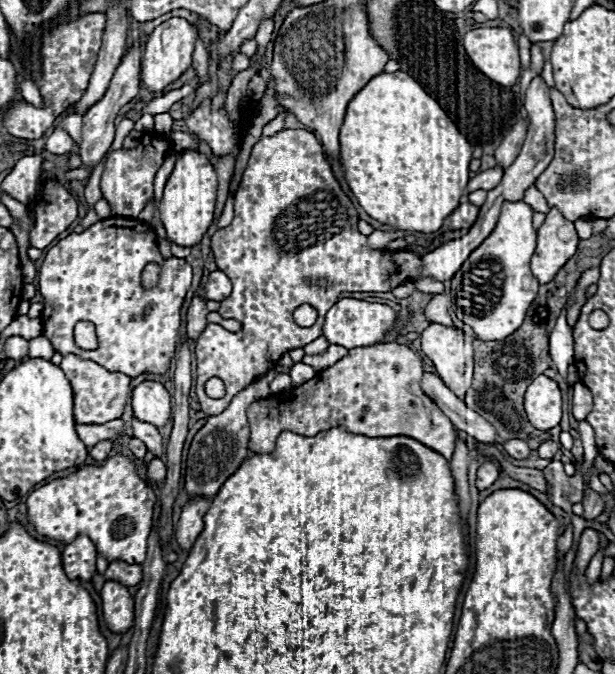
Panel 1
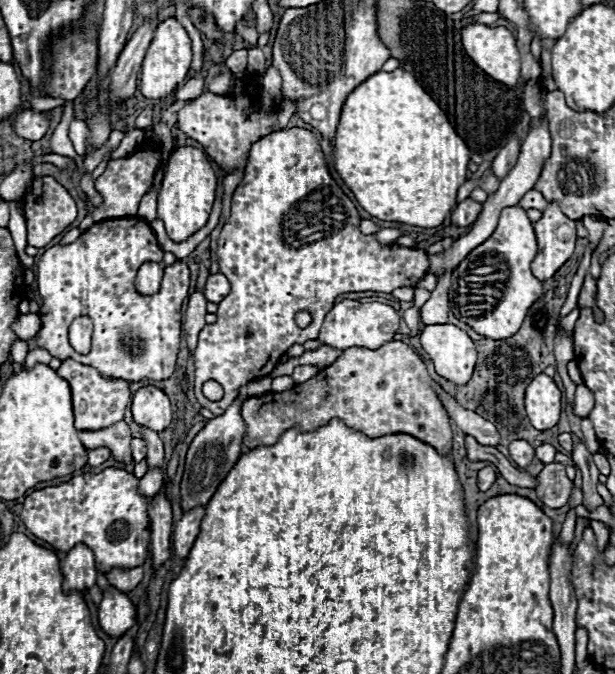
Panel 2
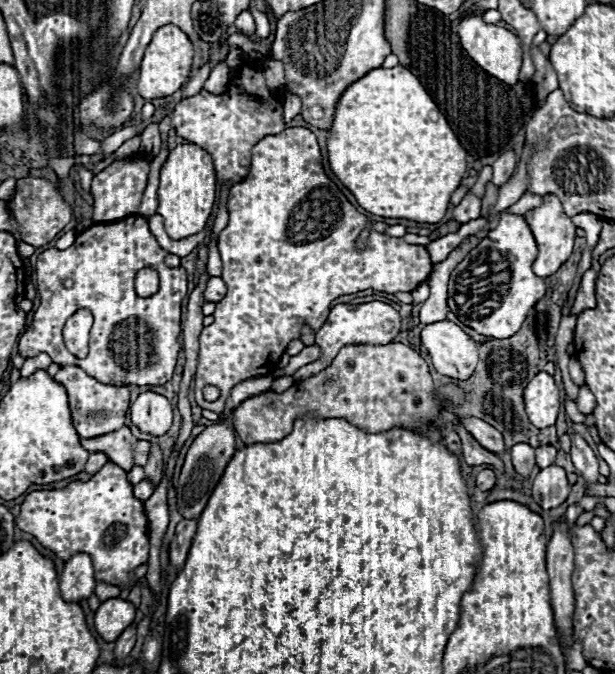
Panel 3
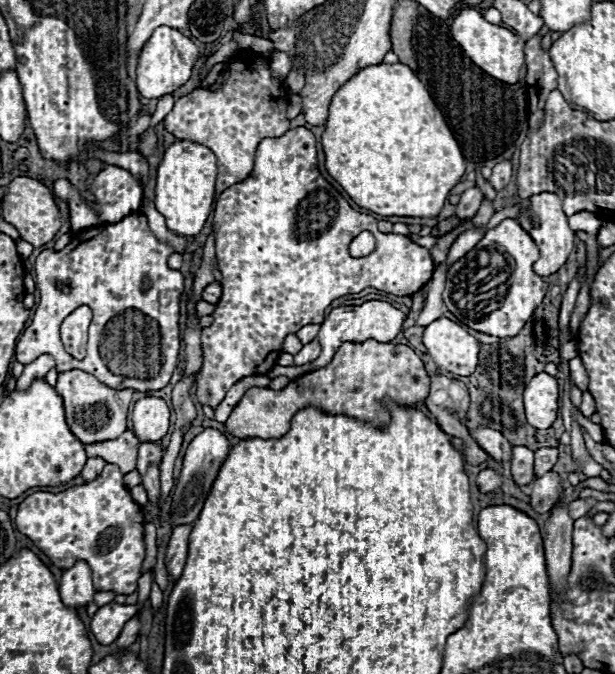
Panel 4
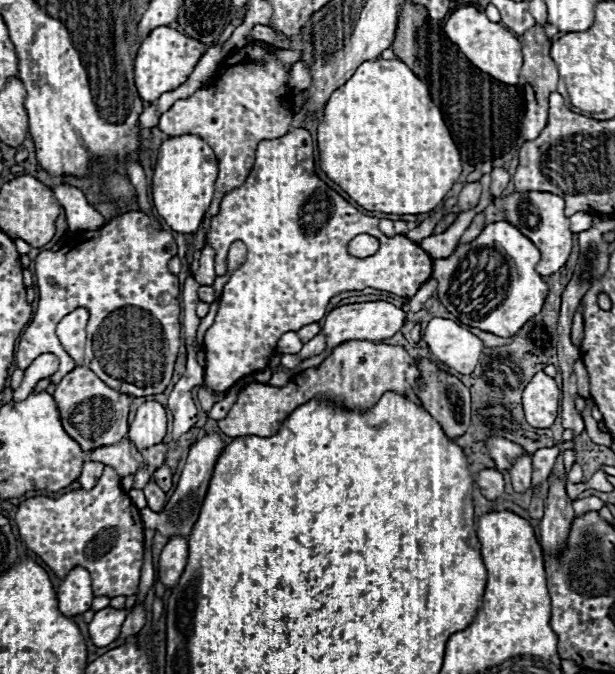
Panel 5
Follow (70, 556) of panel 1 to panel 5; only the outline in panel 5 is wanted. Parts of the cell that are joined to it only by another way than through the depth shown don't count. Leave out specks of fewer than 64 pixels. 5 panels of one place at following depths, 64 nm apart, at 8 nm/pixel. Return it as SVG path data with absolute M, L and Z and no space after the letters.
M74 568L60 584L58 594L58 610L64 616L84 614L92 604L92 588L90 588L90 574L84 568Z

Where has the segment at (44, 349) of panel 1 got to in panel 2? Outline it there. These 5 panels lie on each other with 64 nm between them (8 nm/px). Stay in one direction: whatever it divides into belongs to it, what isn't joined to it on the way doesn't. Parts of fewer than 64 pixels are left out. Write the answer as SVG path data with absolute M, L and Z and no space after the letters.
M34 348L34 350L28 352L26 362L24 362L24 368L30 370L30 368L36 366L36 364L50 364L50 360L52 360L52 356L50 356L44 348Z

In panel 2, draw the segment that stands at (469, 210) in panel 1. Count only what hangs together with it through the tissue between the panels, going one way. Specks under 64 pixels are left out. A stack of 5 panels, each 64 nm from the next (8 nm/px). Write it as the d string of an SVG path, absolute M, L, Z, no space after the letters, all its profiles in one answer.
M466 198L452 210L452 224L470 226L472 222L476 222L480 212L482 212L482 204L472 200L472 198Z

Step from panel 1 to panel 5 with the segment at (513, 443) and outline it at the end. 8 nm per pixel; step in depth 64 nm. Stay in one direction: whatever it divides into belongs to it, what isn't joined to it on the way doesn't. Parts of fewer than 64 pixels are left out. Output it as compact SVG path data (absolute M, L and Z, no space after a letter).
M520 456L514 466L510 468L510 480L516 492L526 492L530 488L532 480L532 458L530 456Z

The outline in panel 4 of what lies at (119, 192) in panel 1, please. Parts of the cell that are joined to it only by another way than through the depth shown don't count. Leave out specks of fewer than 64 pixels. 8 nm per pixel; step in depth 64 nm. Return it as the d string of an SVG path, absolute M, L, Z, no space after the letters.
M106 166L92 182L92 192L100 204L98 216L112 224L140 208L142 186L136 178L118 166Z

